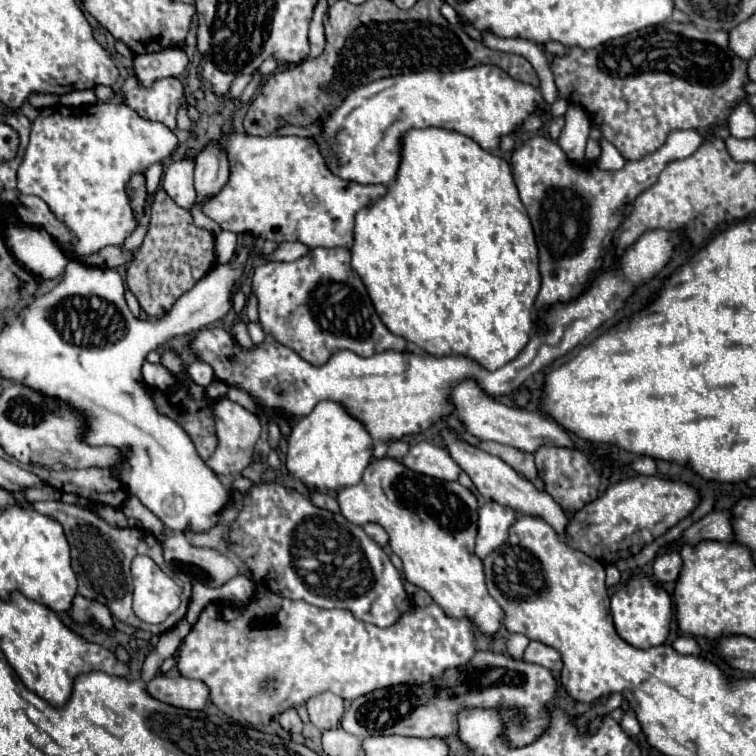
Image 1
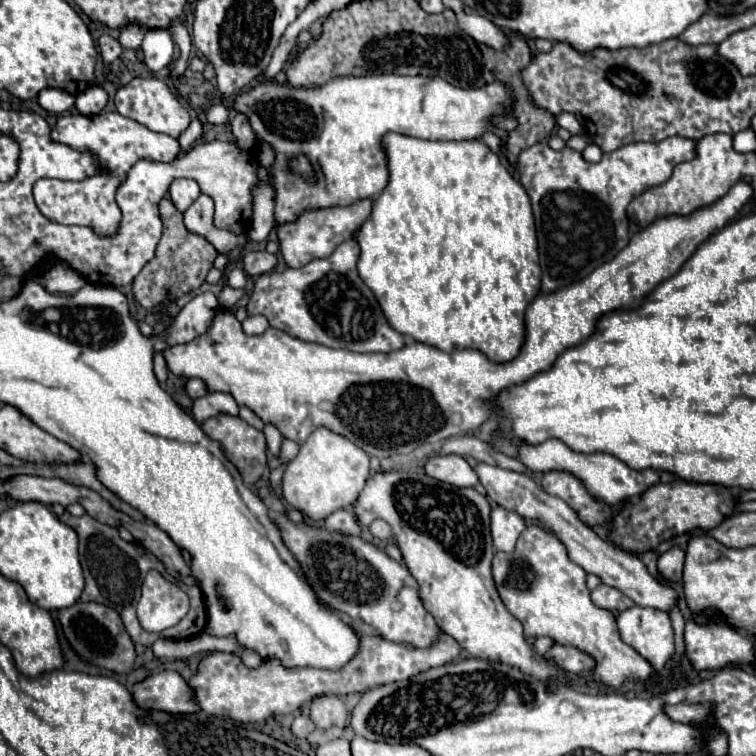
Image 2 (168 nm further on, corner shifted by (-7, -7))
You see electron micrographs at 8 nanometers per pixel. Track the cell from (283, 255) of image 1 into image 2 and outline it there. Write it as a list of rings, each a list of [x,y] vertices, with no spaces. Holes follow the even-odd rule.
[[[248,252],[244,256],[244,272],[250,276],[260,276],[276,266],[276,256],[268,252]]]

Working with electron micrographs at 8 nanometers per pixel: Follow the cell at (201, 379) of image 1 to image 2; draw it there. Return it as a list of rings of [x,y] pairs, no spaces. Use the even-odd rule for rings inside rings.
[[[192,378],[192,380],[188,380],[188,382],[186,382],[186,396],[188,396],[190,400],[202,398],[202,396],[206,396],[206,394],[208,394],[208,390],[206,390],[206,386],[204,386],[204,382],[202,382],[202,380]]]

